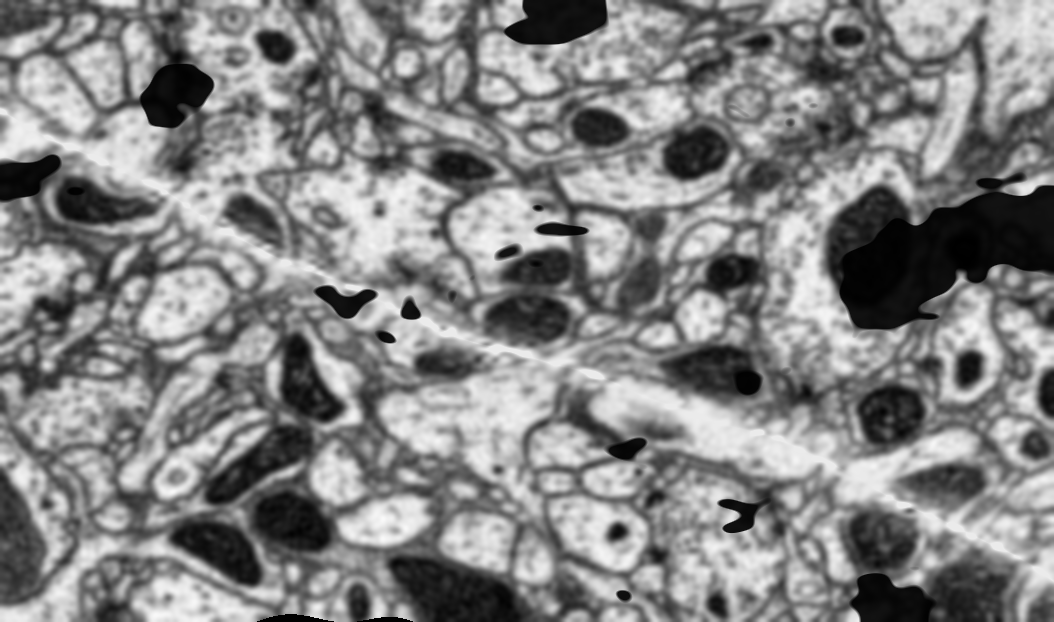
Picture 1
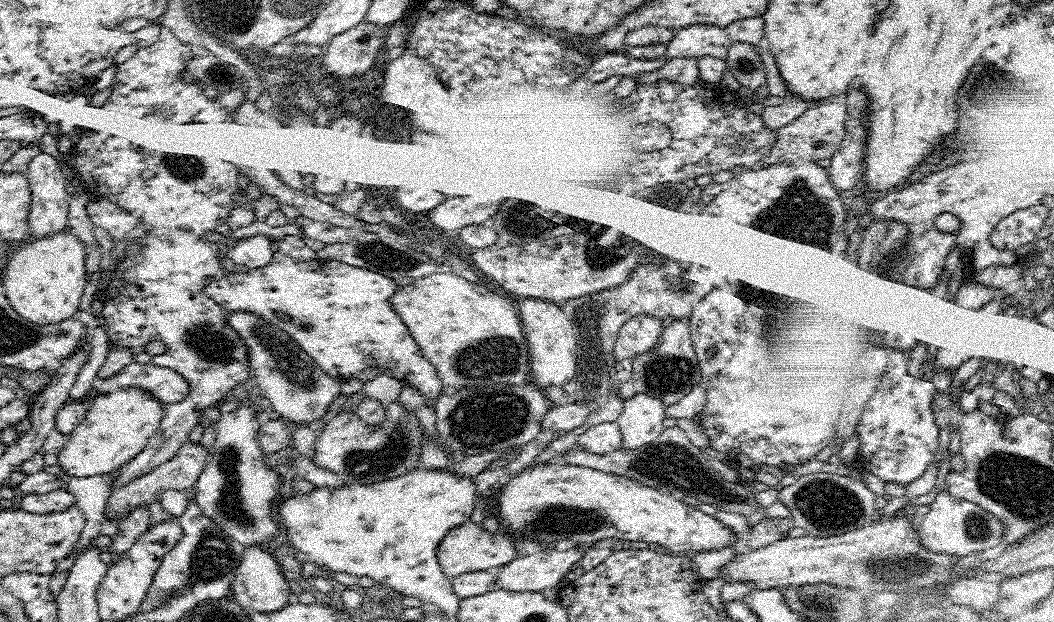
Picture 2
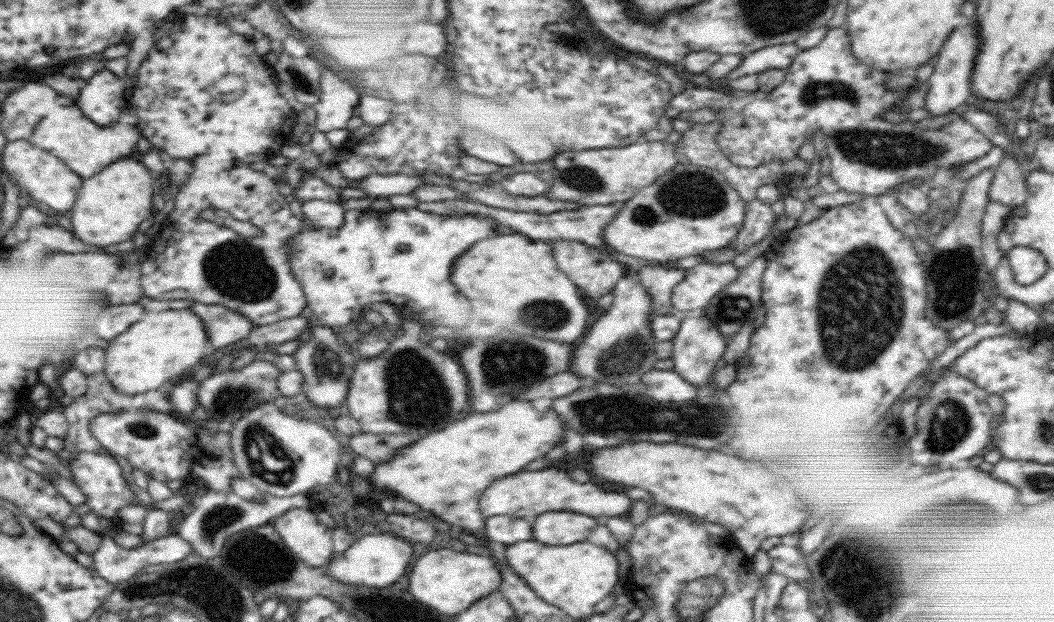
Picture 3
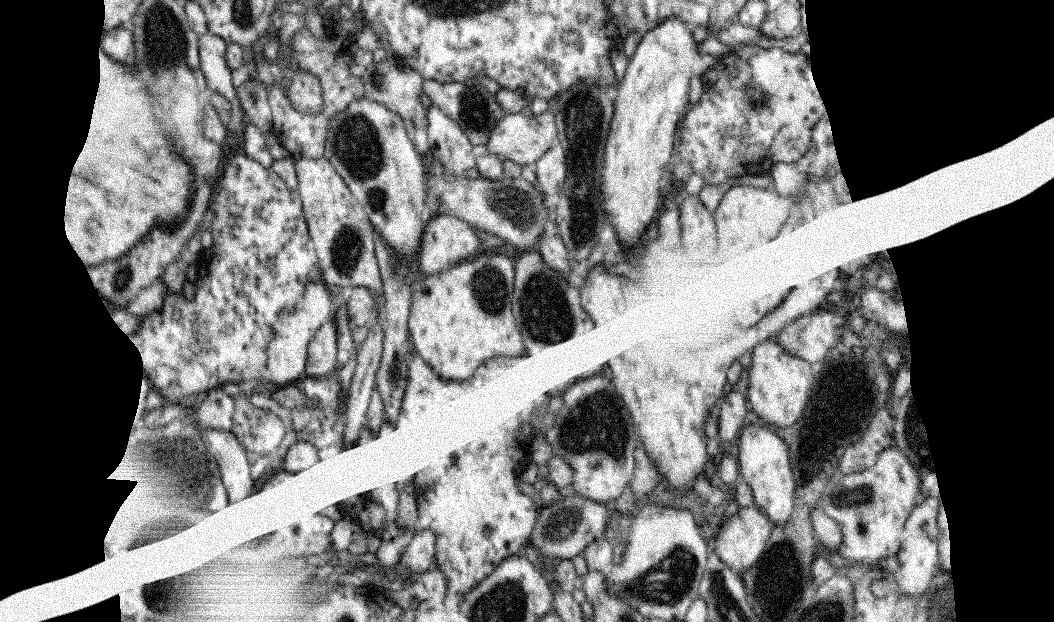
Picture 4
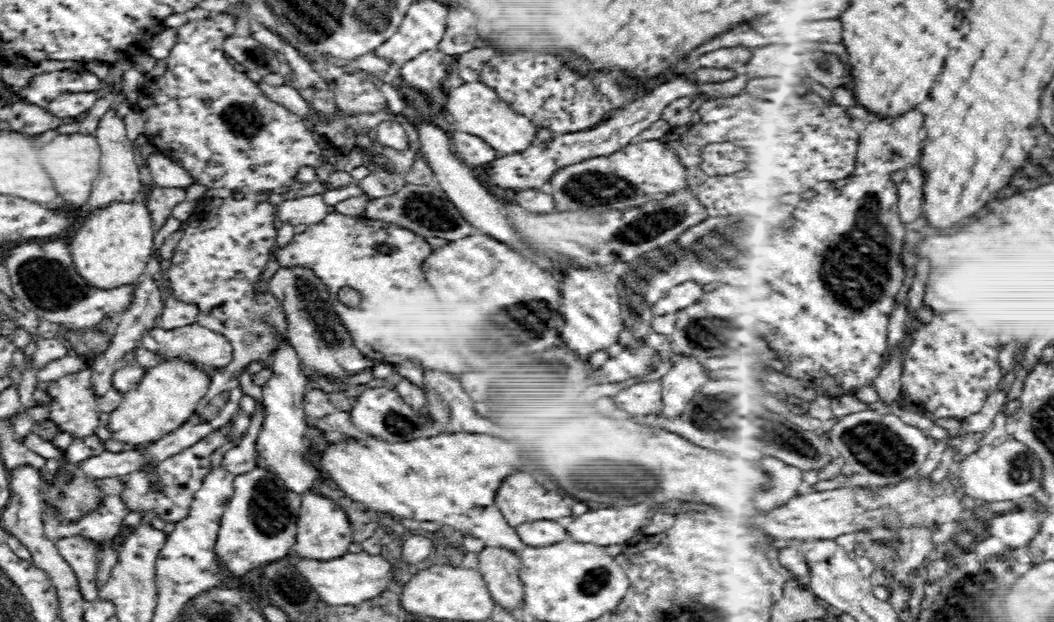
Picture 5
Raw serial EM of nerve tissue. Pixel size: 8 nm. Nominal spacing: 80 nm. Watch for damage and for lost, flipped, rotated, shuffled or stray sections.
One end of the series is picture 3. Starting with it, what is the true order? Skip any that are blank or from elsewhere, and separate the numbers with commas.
3, 4, 1, 2, 5

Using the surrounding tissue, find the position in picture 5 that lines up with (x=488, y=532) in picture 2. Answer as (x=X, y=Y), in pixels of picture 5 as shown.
(x=551, y=486)

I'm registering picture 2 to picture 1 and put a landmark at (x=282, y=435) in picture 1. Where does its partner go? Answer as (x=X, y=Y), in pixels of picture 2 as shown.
(x=209, y=553)

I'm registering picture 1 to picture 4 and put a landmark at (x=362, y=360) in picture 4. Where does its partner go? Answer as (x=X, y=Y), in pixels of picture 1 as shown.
(x=488, y=134)

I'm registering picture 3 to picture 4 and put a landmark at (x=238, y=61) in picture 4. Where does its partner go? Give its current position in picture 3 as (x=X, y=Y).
(x=766, y=84)

